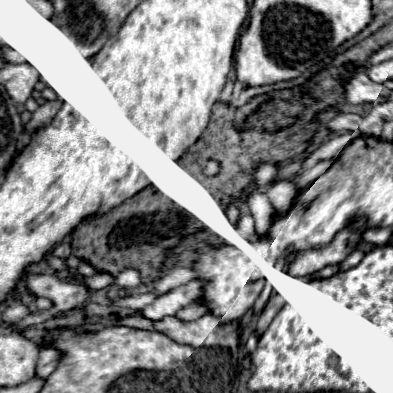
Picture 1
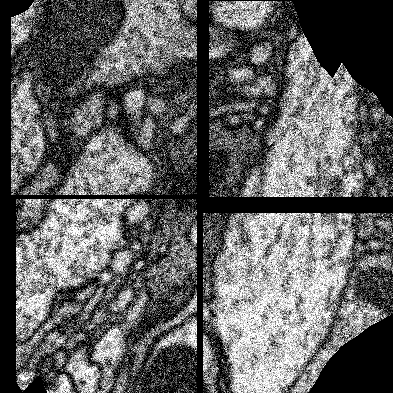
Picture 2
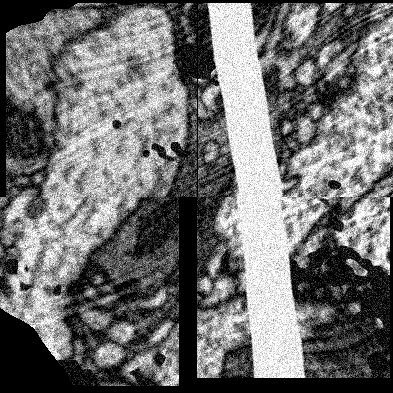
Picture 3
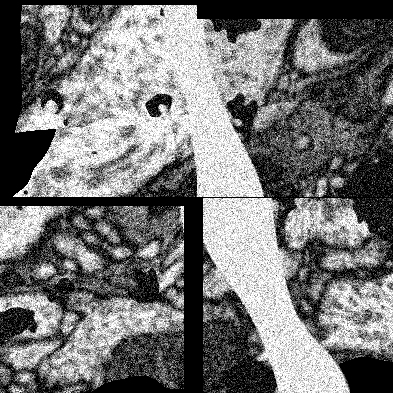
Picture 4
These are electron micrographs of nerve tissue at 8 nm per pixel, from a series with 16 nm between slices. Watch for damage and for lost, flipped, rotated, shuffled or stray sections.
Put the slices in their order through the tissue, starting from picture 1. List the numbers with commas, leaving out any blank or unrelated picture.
1, 4, 2, 3

